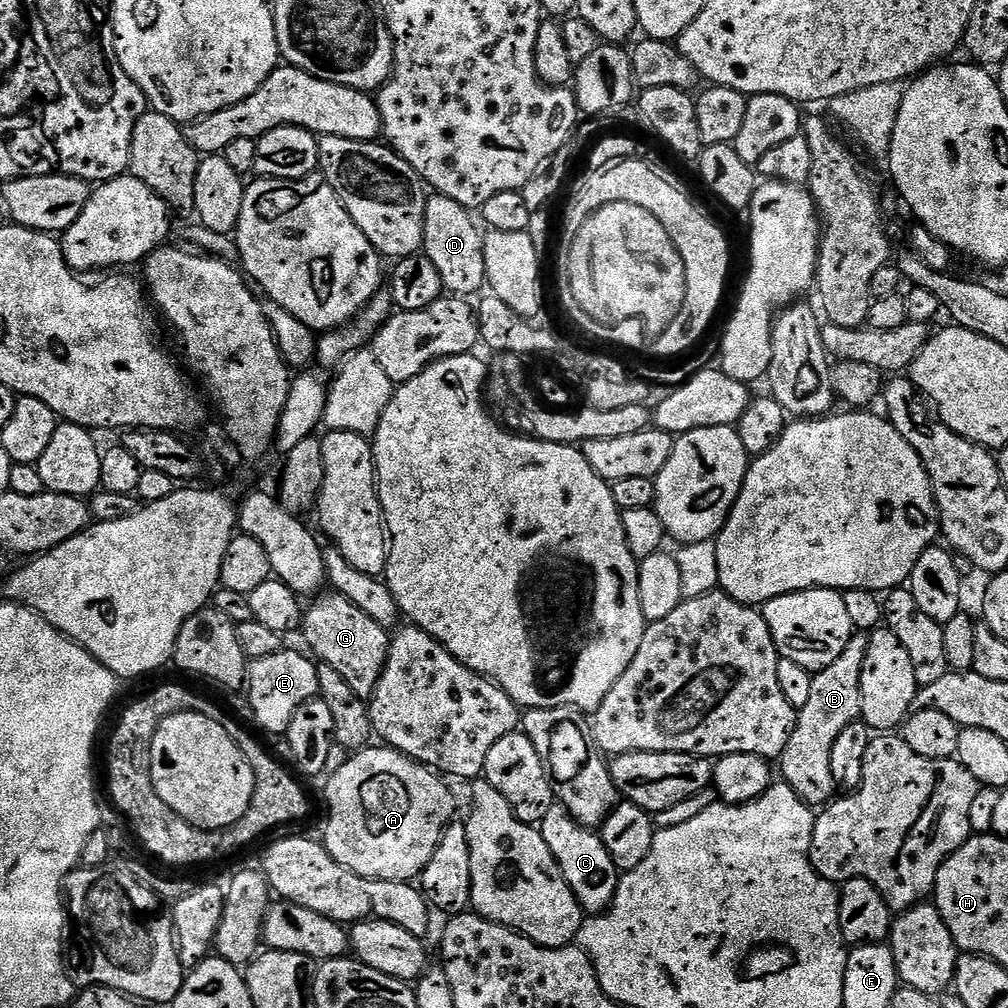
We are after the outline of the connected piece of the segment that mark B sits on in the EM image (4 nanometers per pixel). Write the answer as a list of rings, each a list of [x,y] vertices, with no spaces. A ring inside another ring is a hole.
[[[853,635],[852,641],[826,666],[815,673],[810,686],[810,699],[806,706],[798,710],[796,725],[788,736],[786,750],[778,757],[778,772],[783,783],[792,787],[794,794],[802,798],[810,806],[824,806],[833,799],[836,787],[834,777],[830,775],[830,750],[834,750],[834,742],[838,734],[846,730],[846,726],[857,723],[860,714],[860,679],[862,678],[862,662],[866,658],[868,636]]]

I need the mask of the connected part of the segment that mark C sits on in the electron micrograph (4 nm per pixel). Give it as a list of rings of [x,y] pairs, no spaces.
[[[558,802],[546,810],[546,818],[540,820],[538,827],[546,846],[550,846],[550,854],[554,854],[562,878],[566,878],[566,886],[574,890],[574,898],[578,898],[585,913],[608,911],[620,885],[622,873],[614,866],[614,858],[610,858],[610,850],[606,850],[599,831],[584,828]]]

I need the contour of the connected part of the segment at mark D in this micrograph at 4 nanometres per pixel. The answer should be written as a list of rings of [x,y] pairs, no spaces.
[[[432,194],[426,202],[423,255],[428,256],[438,269],[438,274],[442,274],[445,293],[461,298],[475,297],[481,291],[479,288],[485,287],[488,279],[484,236],[476,229],[472,216],[473,213],[454,202],[454,198]]]

